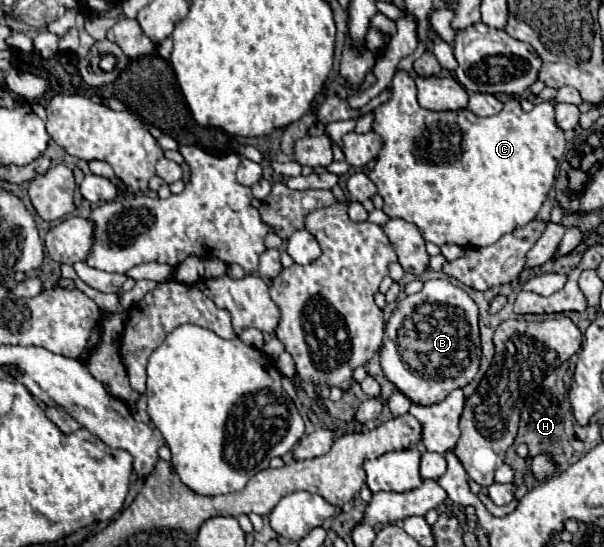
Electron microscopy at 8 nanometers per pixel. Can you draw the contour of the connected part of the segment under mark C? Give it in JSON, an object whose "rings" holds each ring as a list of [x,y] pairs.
{"rings":[[[408,72],[394,74],[390,88],[392,96],[374,110],[372,130],[382,138],[382,148],[376,156],[376,166],[368,174],[384,198],[382,210],[390,218],[402,218],[414,224],[424,240],[436,246],[458,244],[462,248],[490,246],[500,236],[536,218],[554,186],[558,160],[566,150],[566,138],[554,120],[554,106],[550,102],[536,104],[532,112],[524,112],[518,100],[510,100],[500,114],[482,118],[468,108],[444,112],[422,108],[416,100],[414,78]]]}

